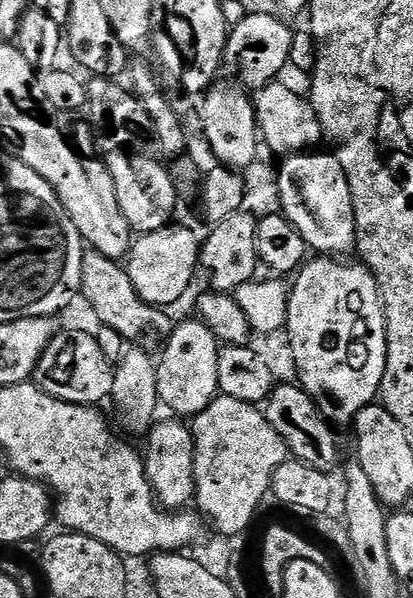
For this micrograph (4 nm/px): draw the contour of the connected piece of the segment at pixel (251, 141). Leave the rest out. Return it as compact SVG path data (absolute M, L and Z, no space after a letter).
M219 84L211 85L202 98L203 106L197 109L203 140L209 143L220 166L244 171L257 160L255 151L259 151L261 147L258 140L259 128L255 126L255 106L252 98L248 94L246 97L238 84L235 84L236 86Z

